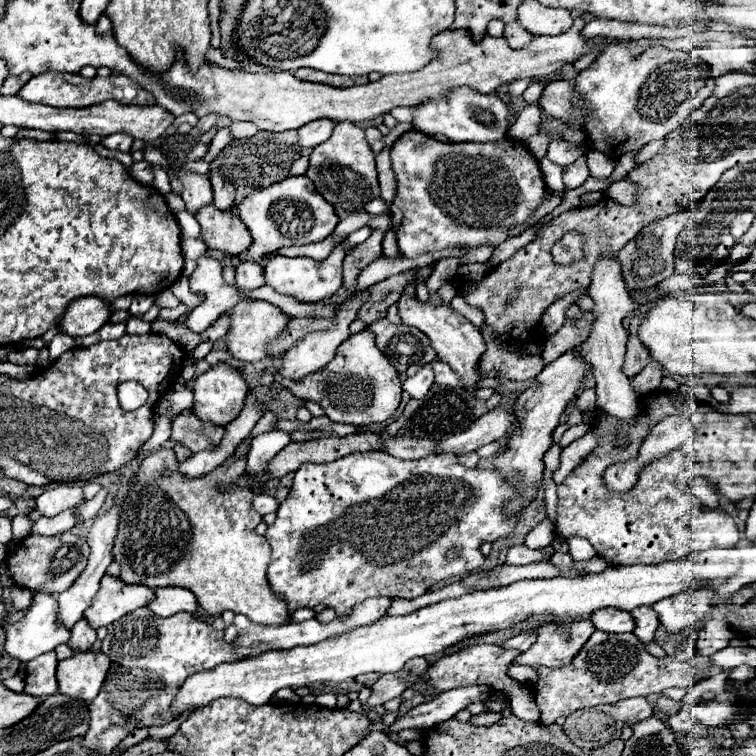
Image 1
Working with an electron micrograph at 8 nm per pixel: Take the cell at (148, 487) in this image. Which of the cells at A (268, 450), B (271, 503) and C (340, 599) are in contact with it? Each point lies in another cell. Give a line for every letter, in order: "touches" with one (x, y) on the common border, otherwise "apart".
A: touches (244, 465)
B: touches (254, 507)
C: touches (267, 578)

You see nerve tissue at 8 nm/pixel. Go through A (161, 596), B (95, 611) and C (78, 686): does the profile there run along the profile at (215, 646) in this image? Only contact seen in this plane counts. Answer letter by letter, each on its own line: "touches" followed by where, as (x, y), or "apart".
A: touches (169, 616)
B: touches (125, 614)
C: touches (105, 676)

